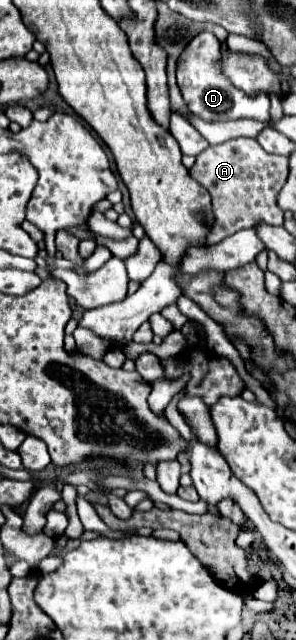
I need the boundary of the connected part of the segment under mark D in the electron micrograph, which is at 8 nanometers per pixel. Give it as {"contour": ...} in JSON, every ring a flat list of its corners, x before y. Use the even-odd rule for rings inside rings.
{"contour":[[210,32,196,34,188,46,184,48,182,56,178,58,176,78,178,86,182,90,182,96,188,104,188,110,196,116,200,116,206,122,220,122,220,120,238,120,238,118,252,118,258,122,270,120,270,98,260,94,258,98,246,96,242,90,234,88,226,76,222,76,218,68,220,52,218,52,218,38]]}

